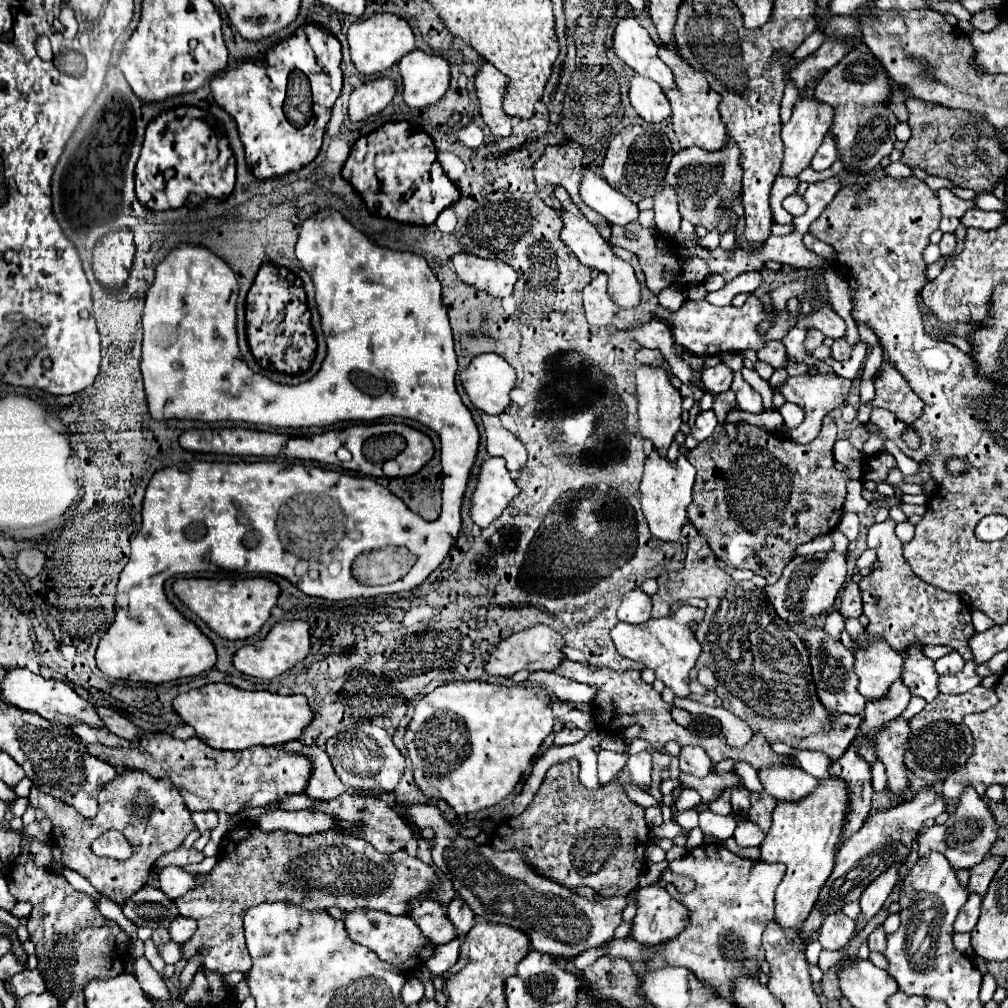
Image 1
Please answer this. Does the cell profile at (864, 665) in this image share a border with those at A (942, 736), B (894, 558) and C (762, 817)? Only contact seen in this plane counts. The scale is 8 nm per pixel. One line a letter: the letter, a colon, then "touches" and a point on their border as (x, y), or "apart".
A: apart
B: touches (885, 642)
C: apart

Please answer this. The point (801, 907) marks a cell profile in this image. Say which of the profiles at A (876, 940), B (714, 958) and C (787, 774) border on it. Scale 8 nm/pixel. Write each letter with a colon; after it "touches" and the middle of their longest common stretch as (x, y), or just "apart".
A: apart
B: touches (778, 884)
C: touches (801, 799)

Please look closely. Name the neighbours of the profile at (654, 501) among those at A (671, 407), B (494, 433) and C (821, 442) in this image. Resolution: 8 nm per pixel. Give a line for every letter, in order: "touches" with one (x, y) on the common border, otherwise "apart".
A: touches (658, 454)
B: apart
C: touches (692, 486)

